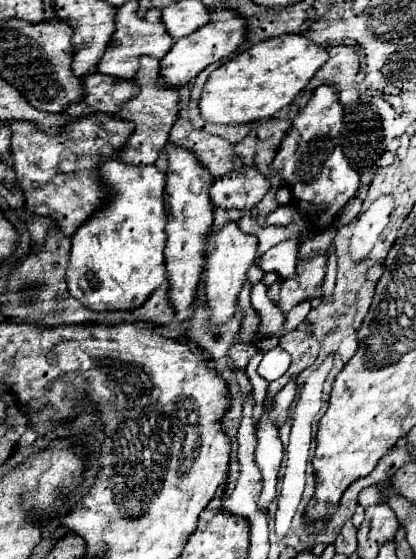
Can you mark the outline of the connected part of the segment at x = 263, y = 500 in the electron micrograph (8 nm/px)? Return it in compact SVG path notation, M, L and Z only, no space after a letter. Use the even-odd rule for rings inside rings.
M266 399L264 401L264 415L262 415L258 429L256 429L258 445L254 451L254 463L262 475L262 491L260 491L260 499L258 499L258 509L262 513L268 511L268 507L272 505L272 501L276 497L278 471L280 471L282 451L284 451L284 447L278 439L278 429L266 417L266 411L270 409L270 405L272 405L272 399Z

